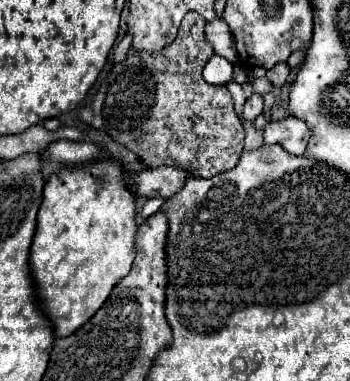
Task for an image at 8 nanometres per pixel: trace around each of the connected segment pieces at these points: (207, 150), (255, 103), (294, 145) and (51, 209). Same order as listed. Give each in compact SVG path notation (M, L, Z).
M188 12L178 28L178 36L172 46L150 54L138 52L134 48L128 50L128 56L122 62L112 64L110 72L100 74L98 90L88 102L88 110L92 114L92 126L110 134L116 142L124 144L128 150L138 154L150 168L154 166L180 166L192 172L194 178L210 178L220 172L232 170L244 148L244 128L234 112L232 96L224 86L210 86L202 78L202 68L208 58L212 58L212 44L204 36L206 20Z
M252 94L244 104L244 116L246 118L256 118L258 114L262 114L262 96Z
M288 116L278 122L268 122L264 128L264 142L266 144L280 144L284 150L292 154L304 154L306 144L310 140L310 128L304 120Z
M94 160L82 168L62 168L44 186L44 200L38 212L38 228L32 242L32 276L40 292L42 310L52 318L56 336L68 336L80 328L108 300L112 288L130 272L136 256L136 196L120 184L124 168L116 160Z

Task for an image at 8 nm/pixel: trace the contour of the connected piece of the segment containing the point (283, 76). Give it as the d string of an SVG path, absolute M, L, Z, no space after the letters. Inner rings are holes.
M280 62L274 66L274 68L267 70L266 76L272 82L272 84L281 88L287 81L290 74L290 67L285 62Z

